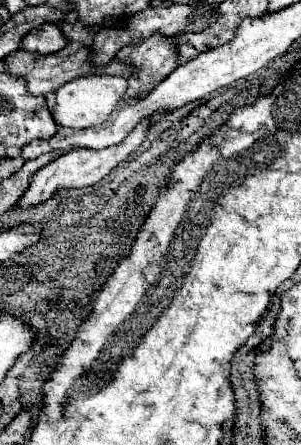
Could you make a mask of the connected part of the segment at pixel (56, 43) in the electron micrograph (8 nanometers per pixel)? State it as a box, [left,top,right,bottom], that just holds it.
[20,25,68,55]

